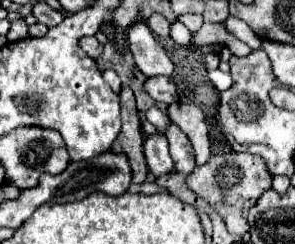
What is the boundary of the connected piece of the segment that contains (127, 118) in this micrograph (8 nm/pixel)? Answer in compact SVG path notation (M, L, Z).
M122 85L120 91L120 107L122 107L122 131L112 143L114 153L126 153L130 159L130 167L134 173L132 187L140 187L146 179L148 167L142 155L142 135L140 135L140 119L134 101L134 93L128 85Z

